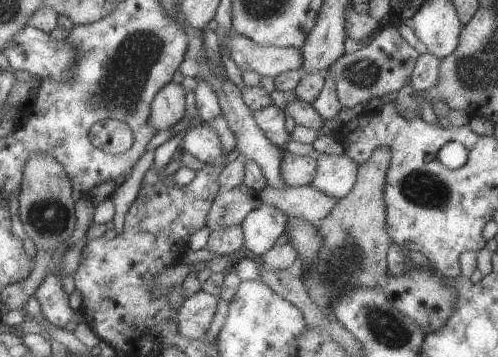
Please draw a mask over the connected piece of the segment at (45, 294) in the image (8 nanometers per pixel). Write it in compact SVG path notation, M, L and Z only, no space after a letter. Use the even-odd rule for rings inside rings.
M49 274L34 295L41 302L43 315L47 321L59 328L67 327L71 321L77 321L78 310L71 307L69 294L61 283L58 274Z

